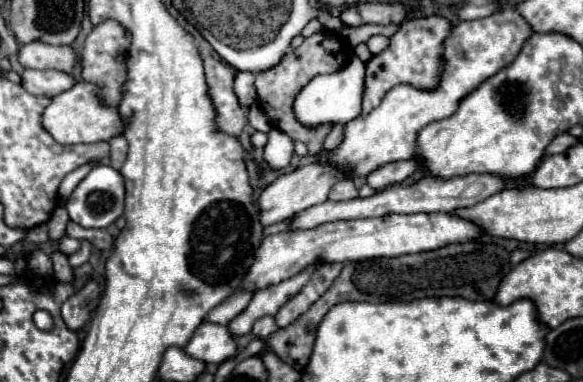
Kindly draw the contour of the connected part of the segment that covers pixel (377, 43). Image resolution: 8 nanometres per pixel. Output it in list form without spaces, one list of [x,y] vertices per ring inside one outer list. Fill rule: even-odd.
[[[374,35],[374,37],[368,39],[368,47],[370,47],[370,51],[372,51],[374,55],[382,53],[388,45],[390,45],[390,39],[384,37],[384,35]]]

